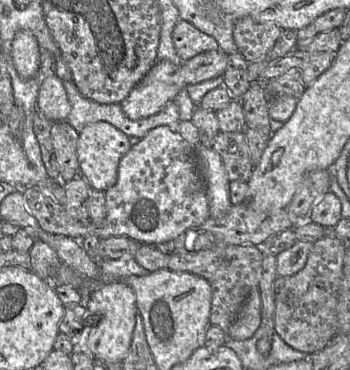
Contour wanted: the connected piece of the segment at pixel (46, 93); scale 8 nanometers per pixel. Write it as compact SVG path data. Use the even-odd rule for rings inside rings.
M58 76L43 78L37 97L37 106L51 122L66 120L71 112L71 104L63 82Z

